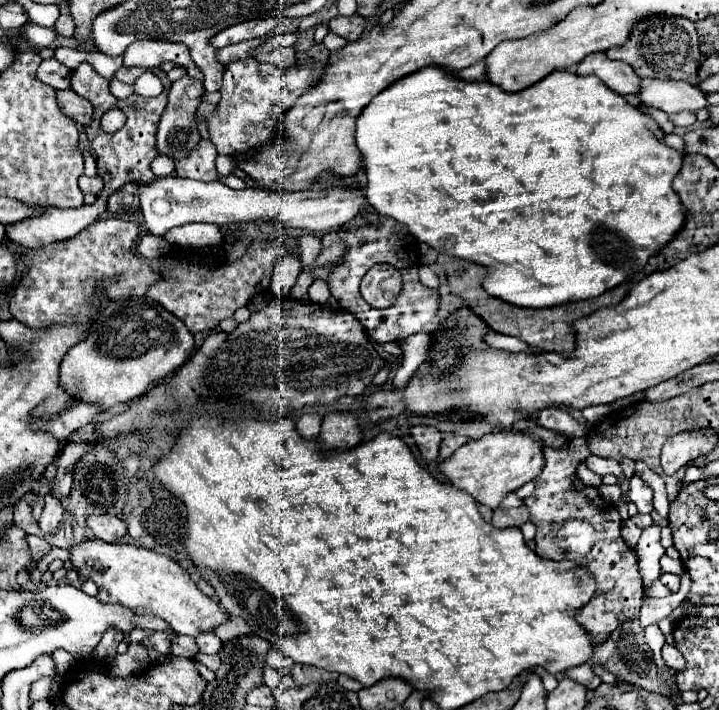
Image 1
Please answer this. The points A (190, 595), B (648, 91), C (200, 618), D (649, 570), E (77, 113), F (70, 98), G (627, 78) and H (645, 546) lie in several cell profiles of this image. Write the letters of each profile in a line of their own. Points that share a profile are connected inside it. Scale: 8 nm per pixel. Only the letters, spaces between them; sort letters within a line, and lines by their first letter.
A C
B
D H
E F
G

